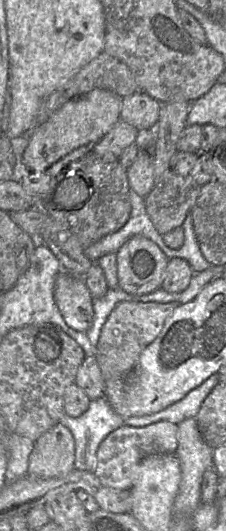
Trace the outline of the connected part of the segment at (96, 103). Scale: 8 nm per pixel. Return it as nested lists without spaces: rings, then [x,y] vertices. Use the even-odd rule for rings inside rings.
[[[94,89],[69,100],[31,132],[23,154],[24,165],[30,172],[43,172],[74,149],[97,143],[121,120],[121,106],[122,97],[104,89]]]

